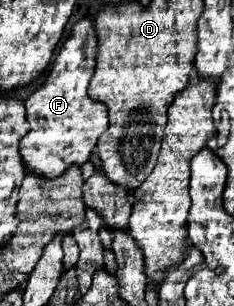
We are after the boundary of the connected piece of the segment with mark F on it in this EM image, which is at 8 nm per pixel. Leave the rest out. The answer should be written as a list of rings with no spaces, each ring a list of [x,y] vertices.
[[[91,17],[79,19],[65,43],[61,45],[45,81],[25,101],[27,121],[31,131],[21,139],[21,155],[25,167],[43,177],[61,175],[69,165],[83,165],[97,139],[107,129],[107,111],[103,103],[87,97],[87,85],[95,71],[97,57],[97,35]]]

